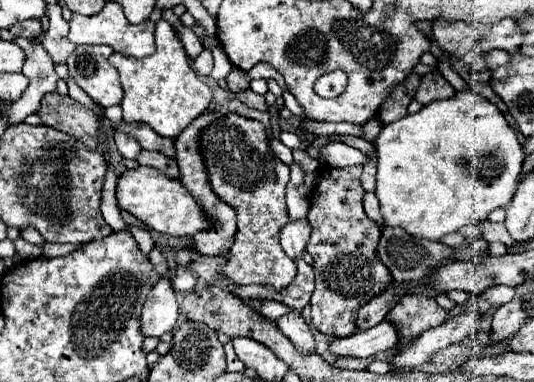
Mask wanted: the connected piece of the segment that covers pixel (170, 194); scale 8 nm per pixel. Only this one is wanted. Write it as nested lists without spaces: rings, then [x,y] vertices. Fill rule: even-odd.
[[[141,165],[137,169],[127,169],[123,175],[119,175],[115,197],[121,209],[129,211],[133,217],[159,233],[167,233],[173,237],[193,237],[197,231],[209,227],[207,217],[203,215],[197,201],[183,187],[183,183],[179,179],[163,175],[153,167]]]

